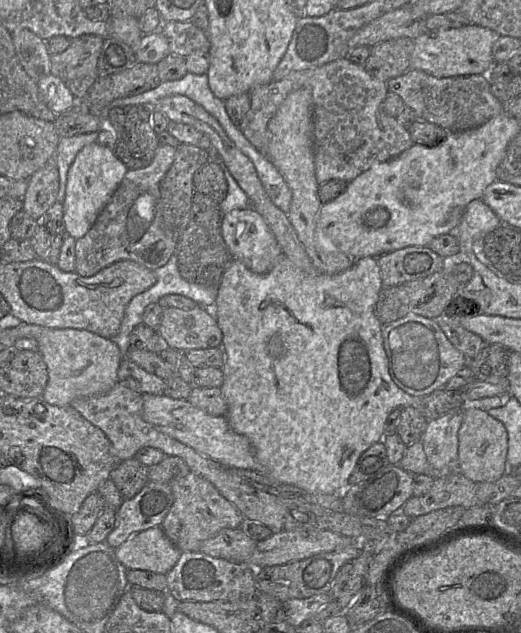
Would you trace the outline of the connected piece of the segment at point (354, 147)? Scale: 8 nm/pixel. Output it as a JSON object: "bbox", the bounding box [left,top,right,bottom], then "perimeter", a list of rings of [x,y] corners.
{"bbox":[242,57,414,185],"perimeter":[[[343,57],[322,66],[291,72],[279,81],[257,86],[249,92],[249,121],[242,132],[262,154],[267,155],[271,118],[286,97],[302,87],[312,89],[314,165],[319,185],[332,179],[349,183],[375,163],[388,161],[414,144],[396,117],[382,110],[388,93],[387,82],[372,76],[363,65]]]}

